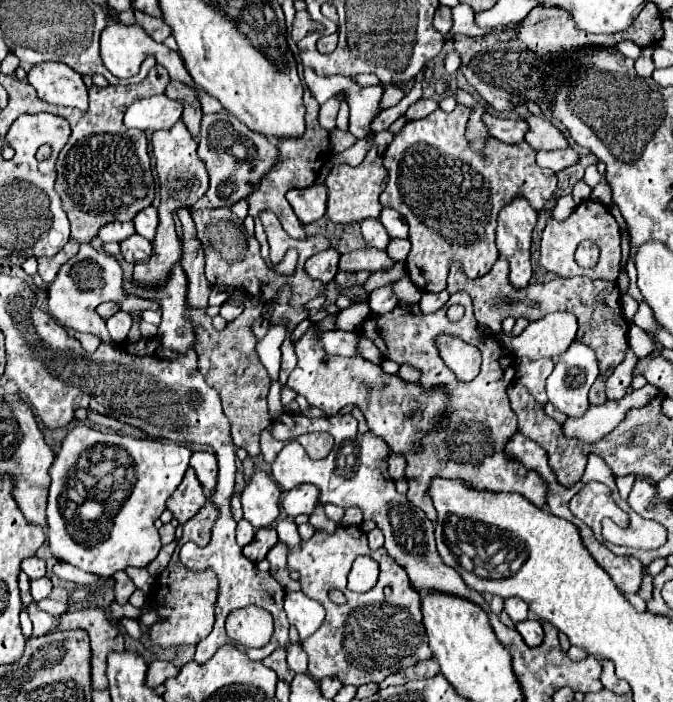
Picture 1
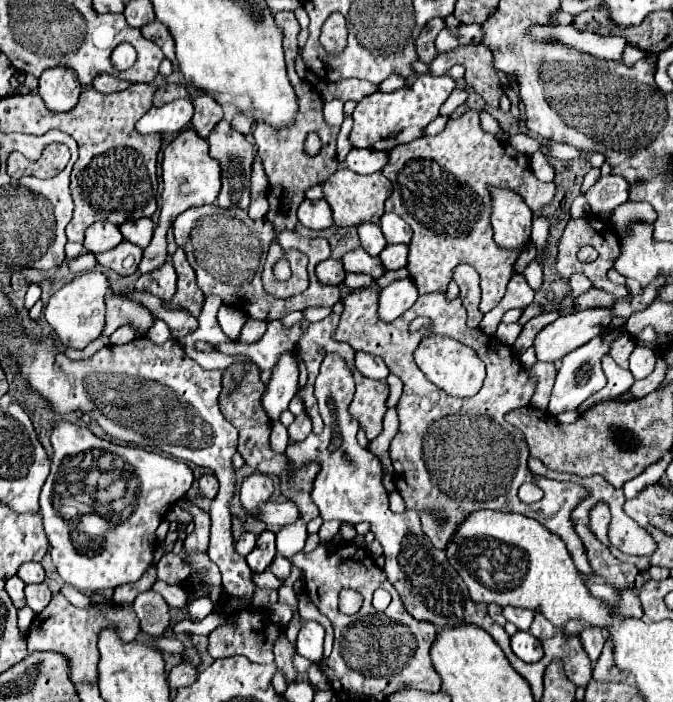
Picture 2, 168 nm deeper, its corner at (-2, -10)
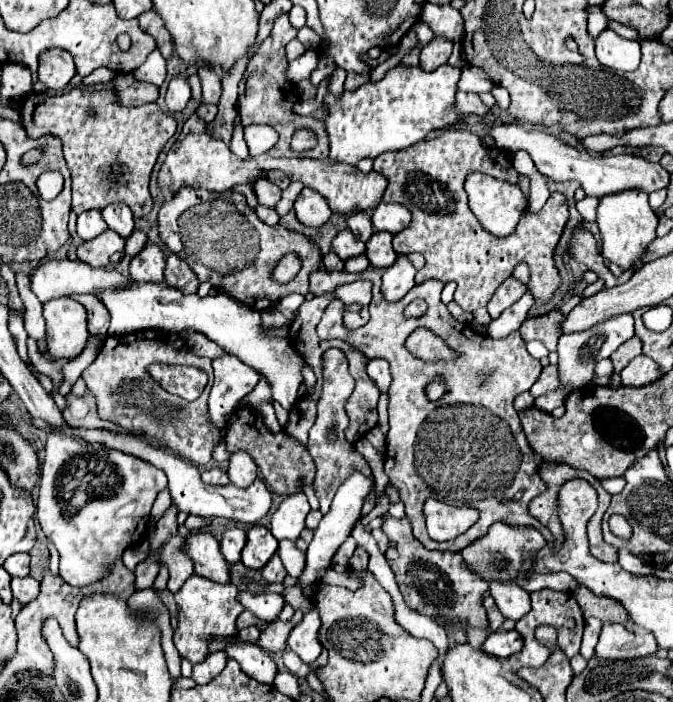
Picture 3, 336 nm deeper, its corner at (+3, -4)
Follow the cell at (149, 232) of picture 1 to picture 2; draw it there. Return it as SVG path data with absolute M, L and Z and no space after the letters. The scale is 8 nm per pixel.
M138 218L138 220L132 220L132 222L126 222L126 224L120 224L118 226L124 240L140 246L140 248L146 248L150 244L150 238L152 238L152 232L154 232L154 224L150 218Z

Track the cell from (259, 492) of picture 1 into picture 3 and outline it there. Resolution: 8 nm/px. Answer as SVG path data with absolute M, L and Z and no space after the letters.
M237 452L237 454L231 454L227 474L229 474L231 484L235 484L235 486L239 486L239 488L247 488L247 486L251 486L253 480L257 478L257 466L255 466L255 462L249 458L249 454Z

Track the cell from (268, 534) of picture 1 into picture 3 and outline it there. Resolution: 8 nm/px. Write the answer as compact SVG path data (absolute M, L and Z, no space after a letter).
M255 524L249 532L247 532L247 544L243 548L243 554L241 554L241 562L247 566L247 568L253 568L253 570L259 570L265 566L265 562L277 552L277 540L273 538L273 534L265 528L265 526L259 526Z

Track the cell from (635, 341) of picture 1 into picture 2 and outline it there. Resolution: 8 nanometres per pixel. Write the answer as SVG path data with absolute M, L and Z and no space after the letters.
M636 346L636 350L634 350L632 356L630 356L630 372L632 372L634 380L642 380L642 378L646 378L648 374L652 374L654 364L656 364L654 352L652 352L650 348Z

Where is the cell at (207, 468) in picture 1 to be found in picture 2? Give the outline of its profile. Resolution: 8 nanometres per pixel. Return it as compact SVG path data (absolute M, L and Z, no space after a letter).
M204 474L200 480L198 480L198 486L200 486L200 494L214 500L216 494L218 494L218 480L214 474Z

